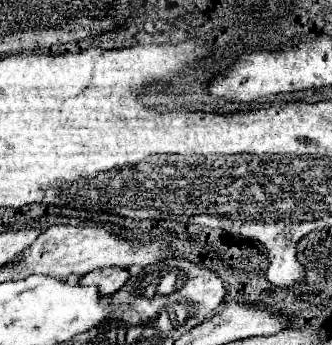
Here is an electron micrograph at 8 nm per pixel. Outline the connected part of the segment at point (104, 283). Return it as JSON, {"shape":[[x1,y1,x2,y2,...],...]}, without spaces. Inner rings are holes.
{"shape":[[110,267,110,269,96,269,86,273,80,279,80,285,96,285,98,291,102,291,102,295,112,295,114,291,118,291,126,281,128,281,128,271,126,269,118,269,118,267]]}

